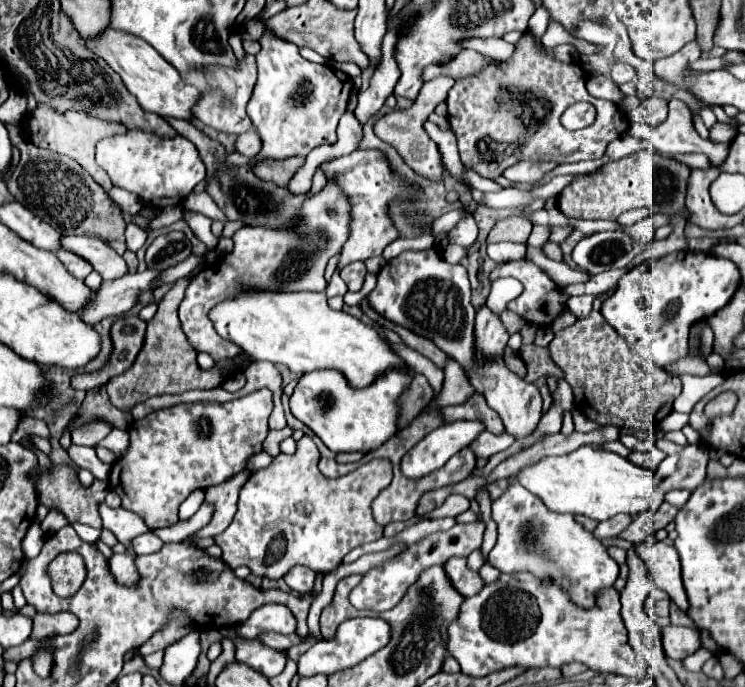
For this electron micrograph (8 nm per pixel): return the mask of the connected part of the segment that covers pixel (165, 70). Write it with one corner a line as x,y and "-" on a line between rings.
113,28
103,32
103,36
85,42
123,78
127,90
137,98
145,112
153,112
163,118
193,118
193,106
201,98
201,92
191,84
183,84
179,72
175,72
175,68
171,68
171,64
167,64
167,60
163,60
155,48
143,44
143,40
135,40
135,36
123,36
123,32
115,32

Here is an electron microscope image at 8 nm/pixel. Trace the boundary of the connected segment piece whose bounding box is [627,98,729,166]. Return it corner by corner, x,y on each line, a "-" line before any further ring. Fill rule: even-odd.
677,98
669,100
668,117
662,124
651,127
631,122
627,134
646,140
653,144
659,152
667,152
667,154
703,152
709,156
711,166
719,164
719,160
727,156
727,148
729,148
725,144
711,144
703,140
693,128
689,106

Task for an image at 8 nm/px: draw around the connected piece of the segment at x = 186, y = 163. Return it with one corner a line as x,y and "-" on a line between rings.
139,130
101,140
97,144
97,164
109,174
115,186
141,196
141,202
151,208
181,204
195,184
205,178
205,164
201,162
197,148
183,136
159,138

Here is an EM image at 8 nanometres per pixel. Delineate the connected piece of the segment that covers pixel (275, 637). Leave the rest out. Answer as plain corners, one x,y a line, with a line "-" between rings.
265,632
261,638
259,638
263,644
275,648
275,650
289,650
291,646
297,646
297,644
303,644
307,638
299,638
297,634
291,634
291,636
283,636
283,634
275,634
275,632

